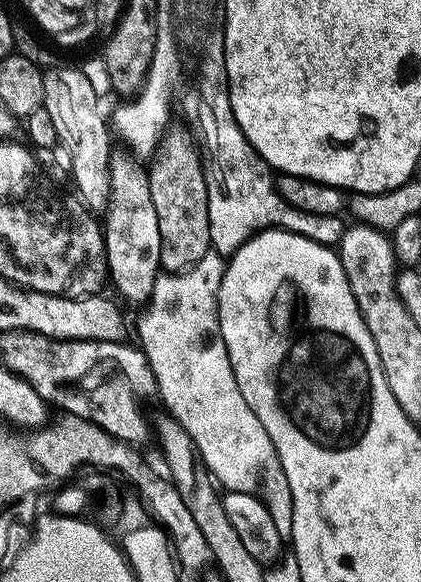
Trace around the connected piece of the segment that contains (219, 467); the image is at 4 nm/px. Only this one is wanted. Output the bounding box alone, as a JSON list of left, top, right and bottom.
[137,249,293,541]

